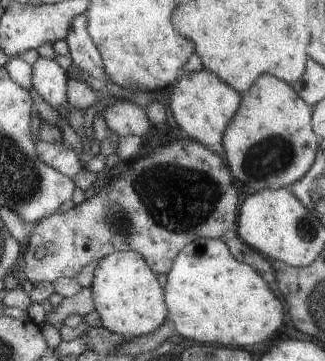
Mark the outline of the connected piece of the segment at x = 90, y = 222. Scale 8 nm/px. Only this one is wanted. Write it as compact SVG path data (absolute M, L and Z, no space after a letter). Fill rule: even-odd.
M181 139L155 149L154 152L139 157L133 163L123 166L124 173L115 177L107 185L101 187L93 199L75 205L71 211L53 213L43 221L35 223L31 229L29 243L24 247L26 258L25 275L33 284L47 281L54 283L60 277L77 277L82 269L99 258L116 252L135 251L156 273L167 274L176 262L177 255L185 245L190 245L200 238L217 238L228 245L228 249L237 257L237 261L251 265L257 273L264 277L268 285L276 285L276 271L273 270L273 259L253 250L237 233L237 211L239 211L239 191L235 189L235 181L231 179L231 171L227 169L225 159L208 147L196 141ZM43 245L43 259L36 257L37 249Z

